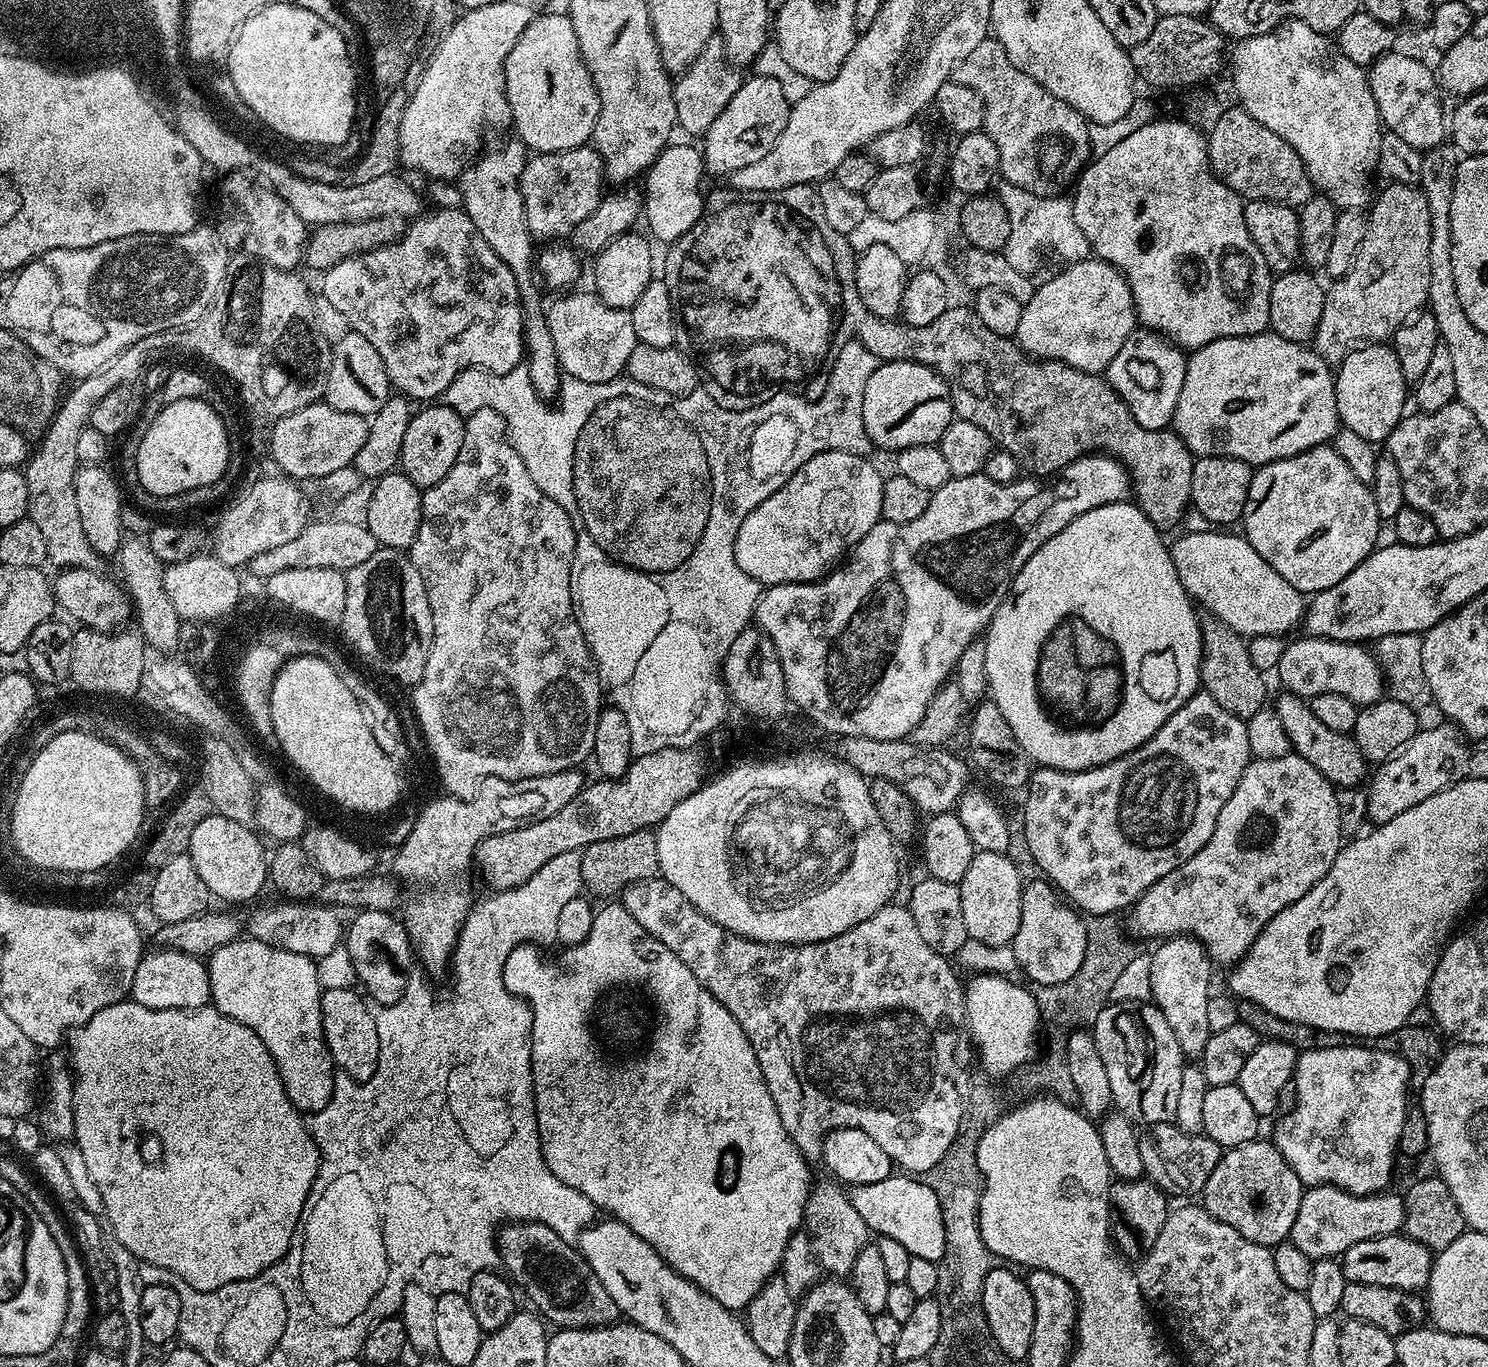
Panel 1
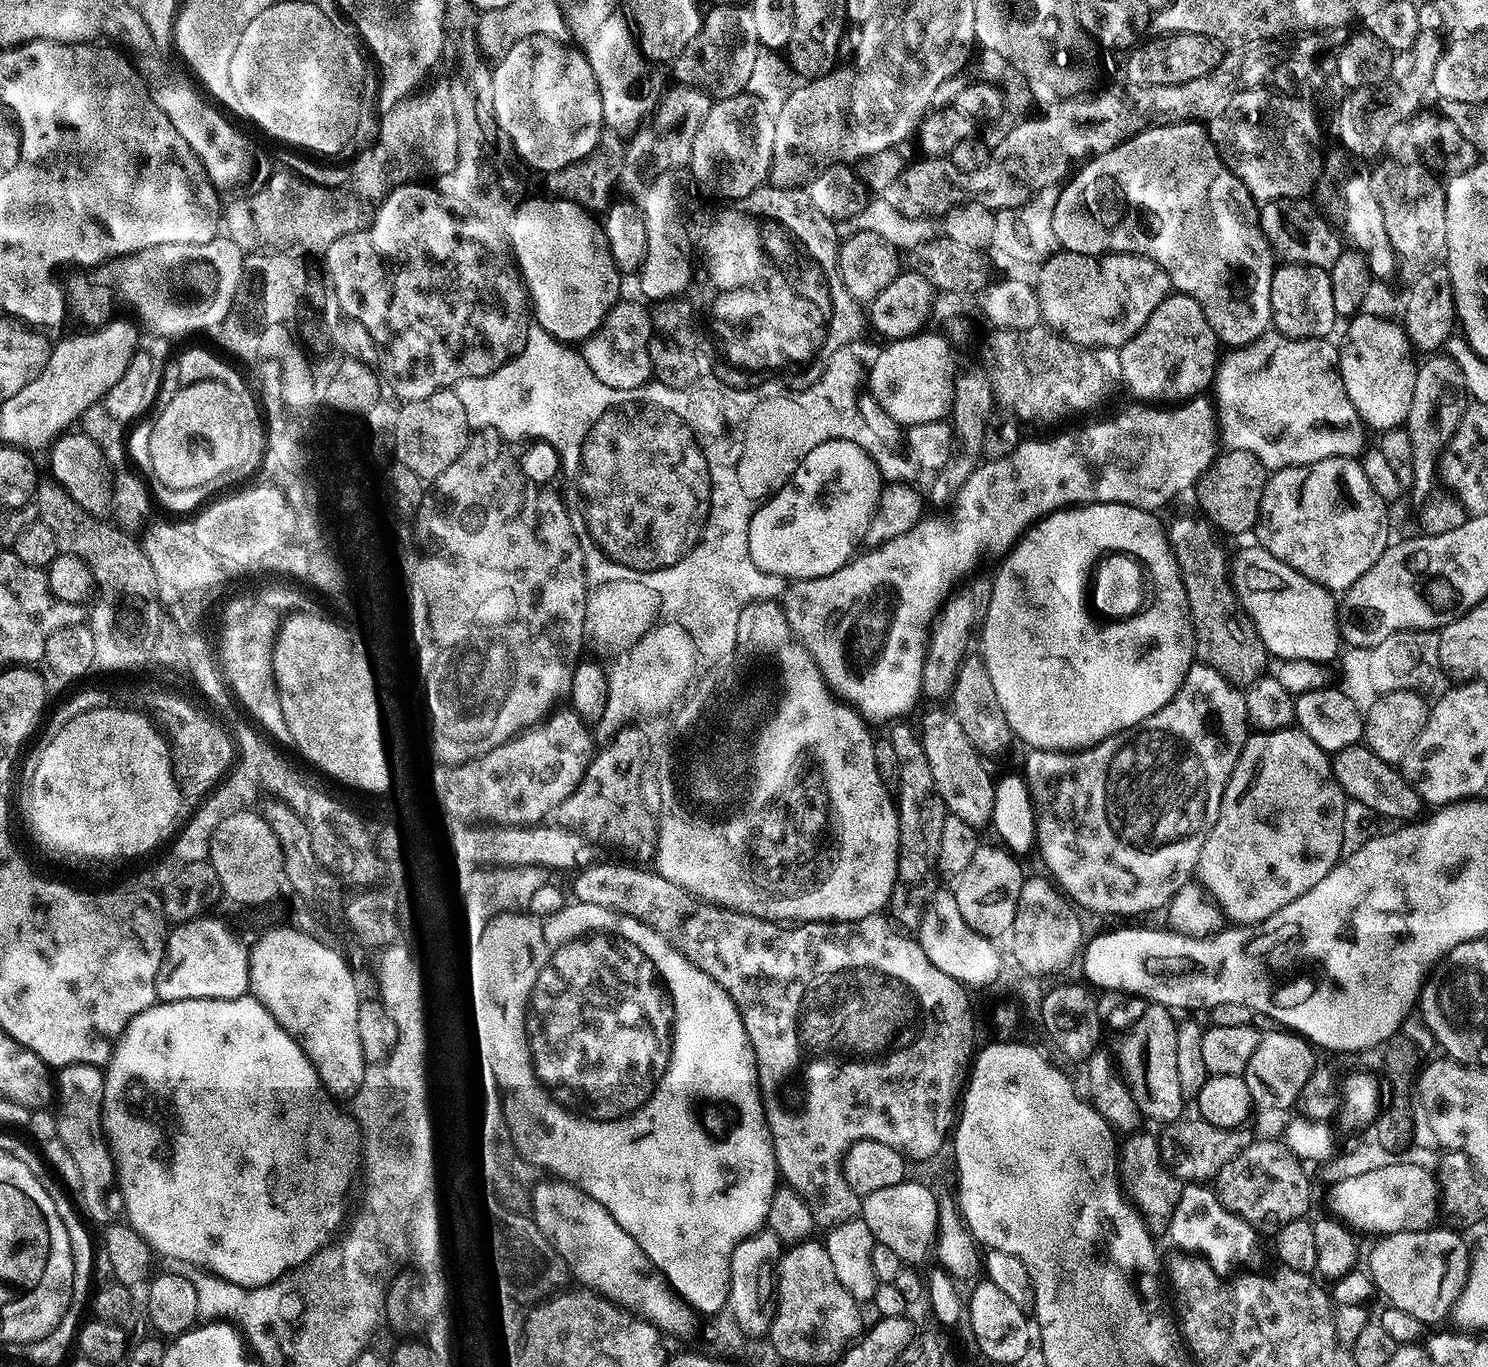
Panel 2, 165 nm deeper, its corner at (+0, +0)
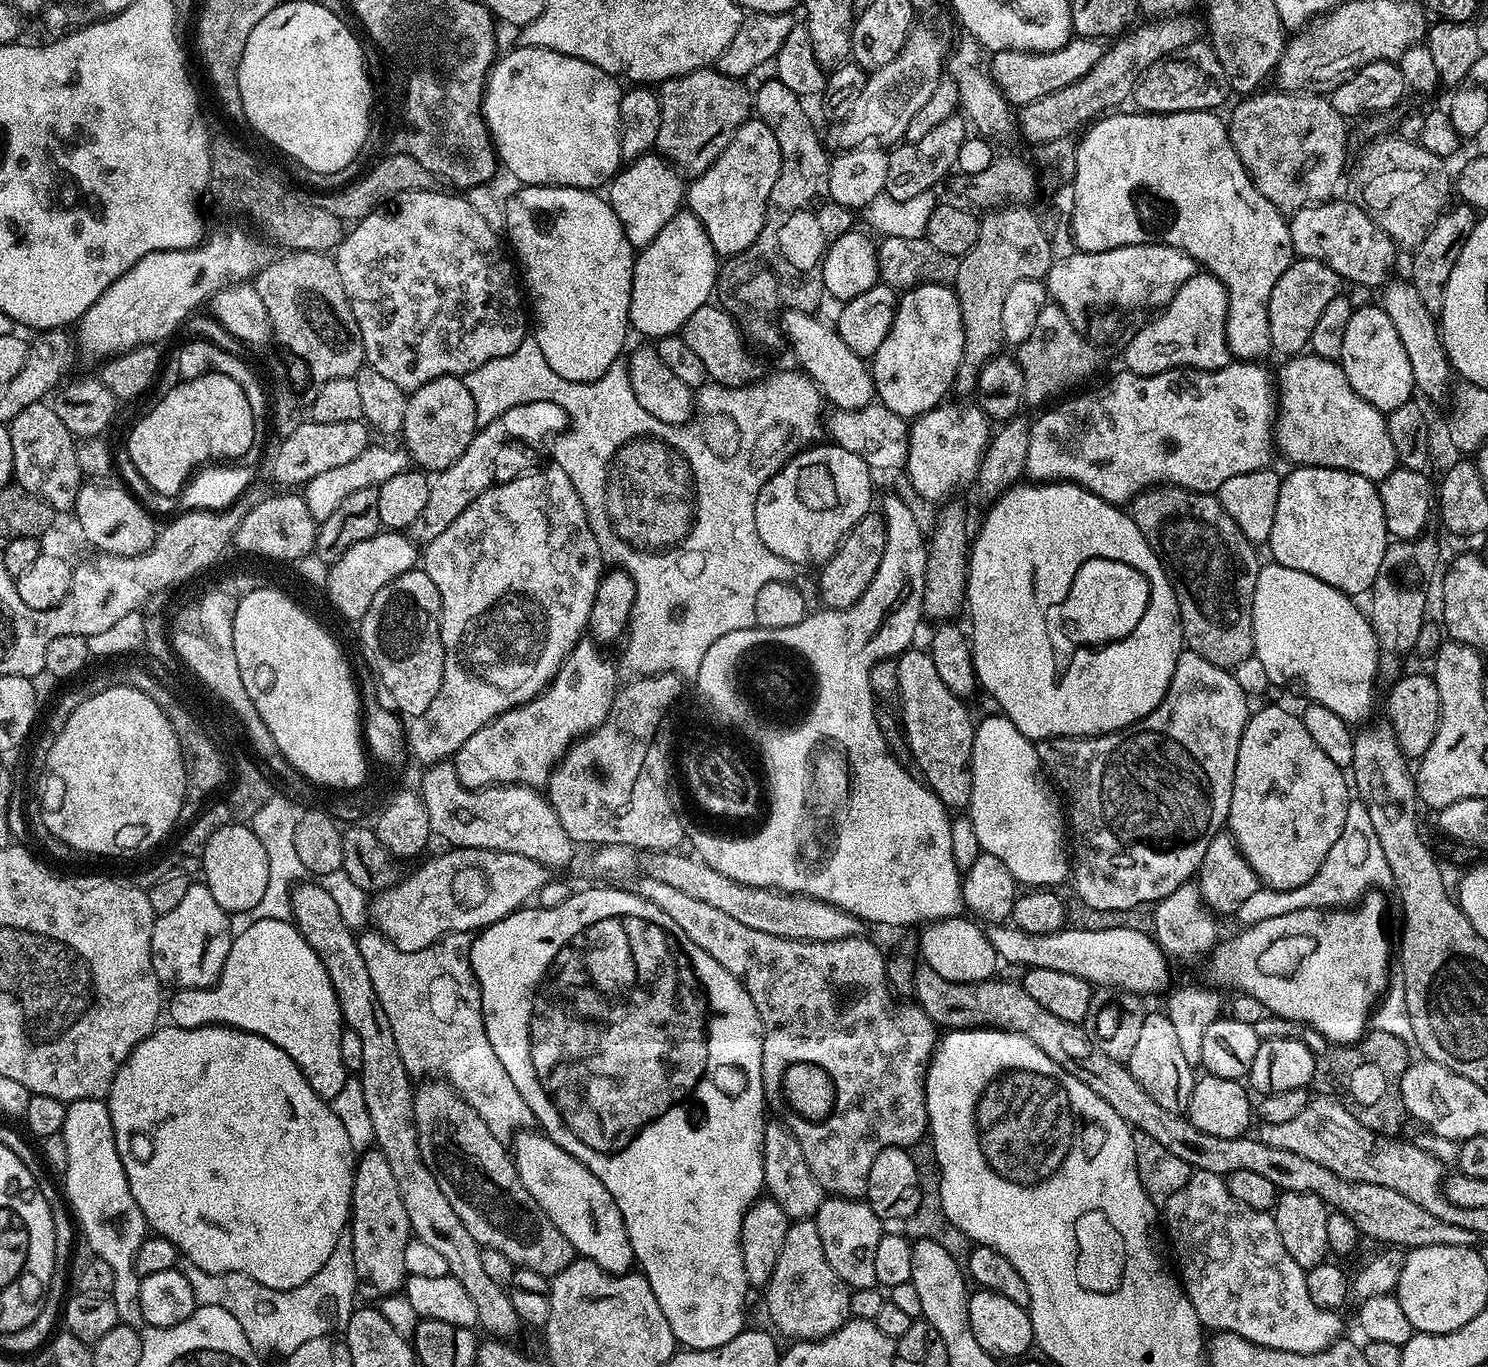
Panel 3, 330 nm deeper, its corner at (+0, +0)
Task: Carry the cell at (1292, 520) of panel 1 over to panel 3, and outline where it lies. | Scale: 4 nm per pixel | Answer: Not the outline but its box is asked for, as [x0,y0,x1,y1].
[1266,466,1390,598]

